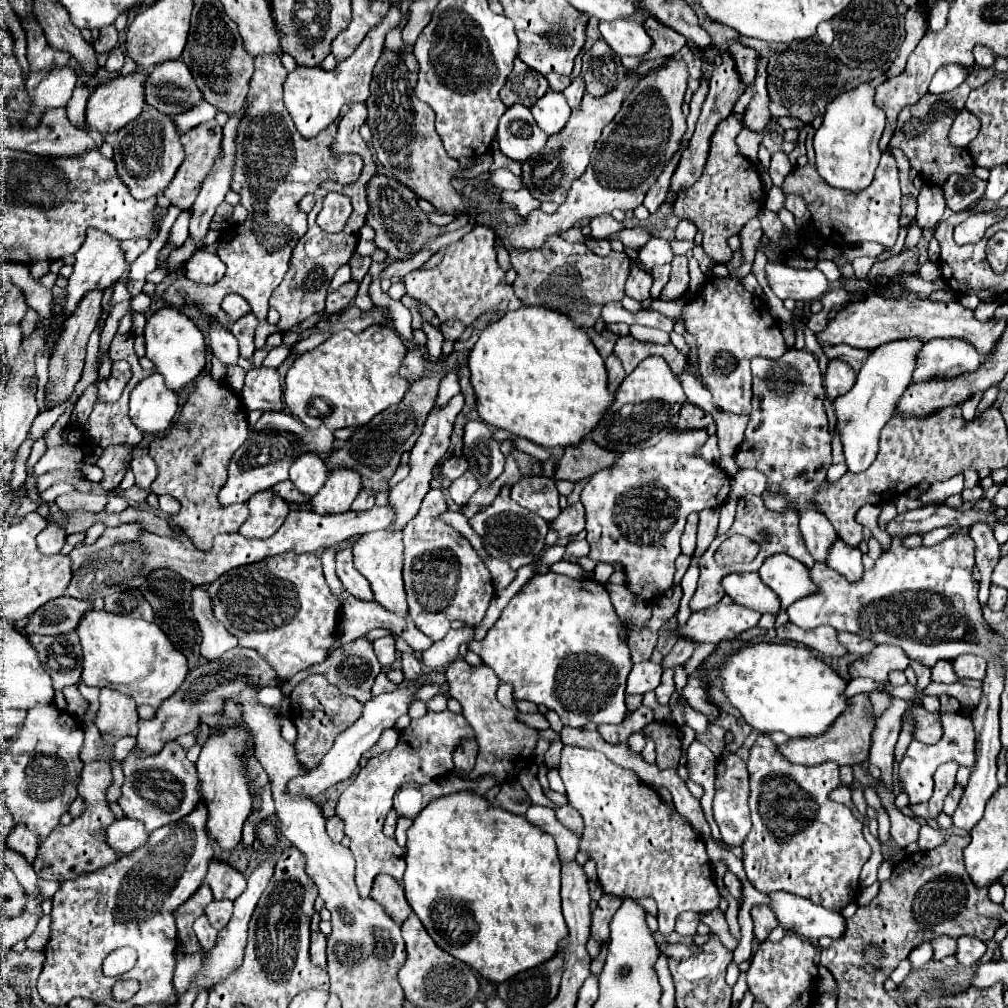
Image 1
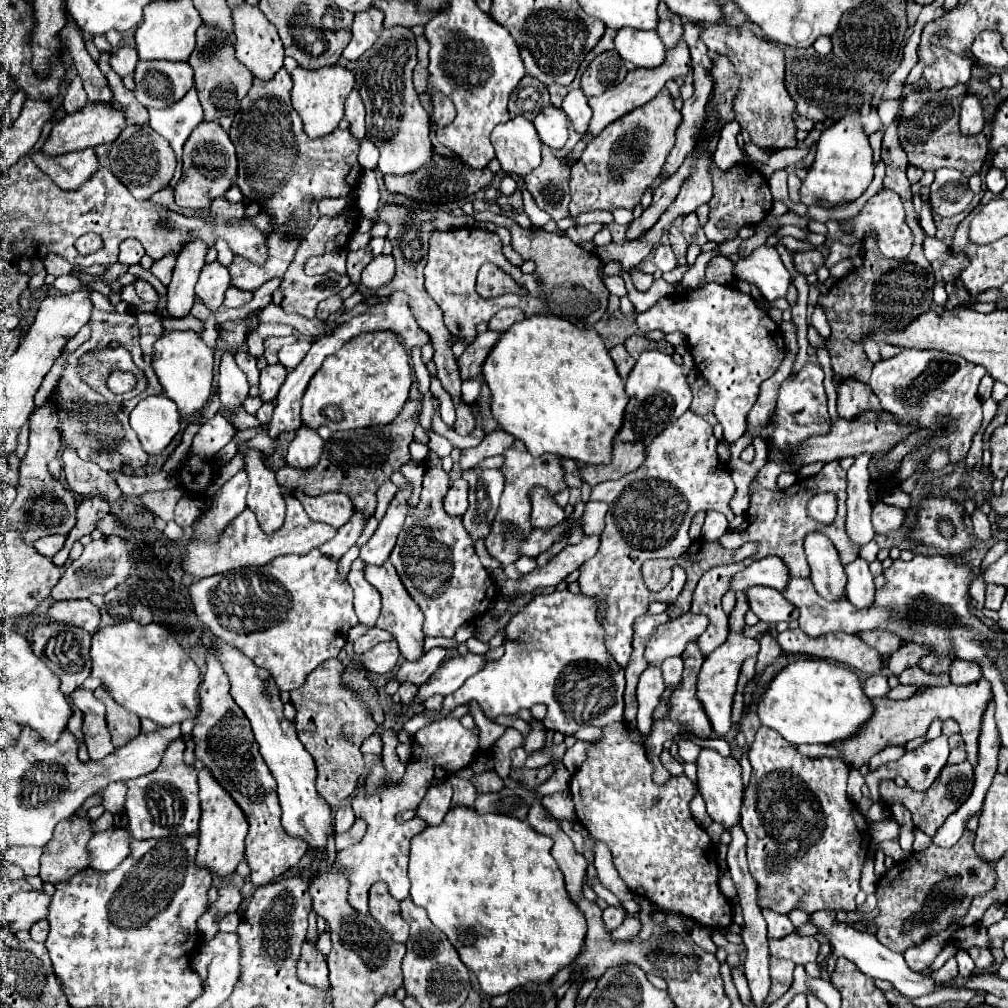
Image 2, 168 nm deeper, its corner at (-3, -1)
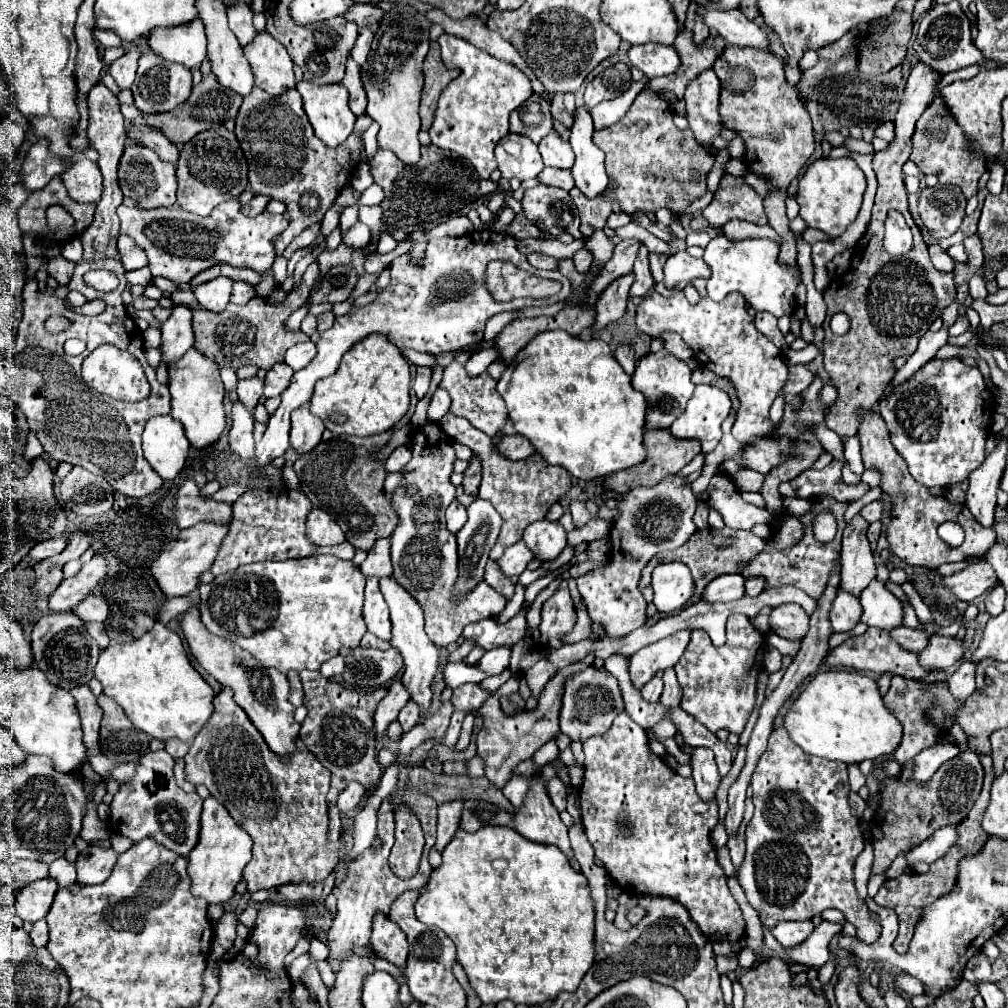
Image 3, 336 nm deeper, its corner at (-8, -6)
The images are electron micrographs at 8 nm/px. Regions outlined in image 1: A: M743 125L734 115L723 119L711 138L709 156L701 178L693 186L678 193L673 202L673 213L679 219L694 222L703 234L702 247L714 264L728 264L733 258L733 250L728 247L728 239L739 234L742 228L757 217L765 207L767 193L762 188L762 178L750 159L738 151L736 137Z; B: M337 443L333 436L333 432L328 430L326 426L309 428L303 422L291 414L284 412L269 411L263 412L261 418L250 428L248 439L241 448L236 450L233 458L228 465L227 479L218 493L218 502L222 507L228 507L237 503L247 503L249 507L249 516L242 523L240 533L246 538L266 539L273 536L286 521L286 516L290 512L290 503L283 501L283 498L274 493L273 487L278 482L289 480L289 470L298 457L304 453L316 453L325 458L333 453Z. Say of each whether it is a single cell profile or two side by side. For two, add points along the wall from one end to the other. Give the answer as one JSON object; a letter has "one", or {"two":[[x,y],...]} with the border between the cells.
{"A":"one","B":{"two":[[272,489],[266,488],[256,492],[247,502]]}}

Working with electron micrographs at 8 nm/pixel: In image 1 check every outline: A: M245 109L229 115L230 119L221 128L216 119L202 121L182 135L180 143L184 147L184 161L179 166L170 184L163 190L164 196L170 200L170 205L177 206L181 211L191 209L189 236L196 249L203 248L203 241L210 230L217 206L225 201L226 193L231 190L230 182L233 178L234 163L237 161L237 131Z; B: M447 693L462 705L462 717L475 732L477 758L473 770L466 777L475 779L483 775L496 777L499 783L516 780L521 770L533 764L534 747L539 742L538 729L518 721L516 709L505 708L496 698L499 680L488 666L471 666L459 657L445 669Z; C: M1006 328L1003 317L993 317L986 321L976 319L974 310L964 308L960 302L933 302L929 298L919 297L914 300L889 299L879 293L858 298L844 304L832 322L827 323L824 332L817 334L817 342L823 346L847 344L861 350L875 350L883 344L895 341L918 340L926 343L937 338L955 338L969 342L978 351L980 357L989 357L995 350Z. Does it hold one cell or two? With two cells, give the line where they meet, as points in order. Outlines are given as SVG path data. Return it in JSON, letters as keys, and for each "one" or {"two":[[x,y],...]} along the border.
{"A":{"two":[[223,128],[220,153],[213,168],[203,180],[191,208]]},"B":"one","C":"one"}

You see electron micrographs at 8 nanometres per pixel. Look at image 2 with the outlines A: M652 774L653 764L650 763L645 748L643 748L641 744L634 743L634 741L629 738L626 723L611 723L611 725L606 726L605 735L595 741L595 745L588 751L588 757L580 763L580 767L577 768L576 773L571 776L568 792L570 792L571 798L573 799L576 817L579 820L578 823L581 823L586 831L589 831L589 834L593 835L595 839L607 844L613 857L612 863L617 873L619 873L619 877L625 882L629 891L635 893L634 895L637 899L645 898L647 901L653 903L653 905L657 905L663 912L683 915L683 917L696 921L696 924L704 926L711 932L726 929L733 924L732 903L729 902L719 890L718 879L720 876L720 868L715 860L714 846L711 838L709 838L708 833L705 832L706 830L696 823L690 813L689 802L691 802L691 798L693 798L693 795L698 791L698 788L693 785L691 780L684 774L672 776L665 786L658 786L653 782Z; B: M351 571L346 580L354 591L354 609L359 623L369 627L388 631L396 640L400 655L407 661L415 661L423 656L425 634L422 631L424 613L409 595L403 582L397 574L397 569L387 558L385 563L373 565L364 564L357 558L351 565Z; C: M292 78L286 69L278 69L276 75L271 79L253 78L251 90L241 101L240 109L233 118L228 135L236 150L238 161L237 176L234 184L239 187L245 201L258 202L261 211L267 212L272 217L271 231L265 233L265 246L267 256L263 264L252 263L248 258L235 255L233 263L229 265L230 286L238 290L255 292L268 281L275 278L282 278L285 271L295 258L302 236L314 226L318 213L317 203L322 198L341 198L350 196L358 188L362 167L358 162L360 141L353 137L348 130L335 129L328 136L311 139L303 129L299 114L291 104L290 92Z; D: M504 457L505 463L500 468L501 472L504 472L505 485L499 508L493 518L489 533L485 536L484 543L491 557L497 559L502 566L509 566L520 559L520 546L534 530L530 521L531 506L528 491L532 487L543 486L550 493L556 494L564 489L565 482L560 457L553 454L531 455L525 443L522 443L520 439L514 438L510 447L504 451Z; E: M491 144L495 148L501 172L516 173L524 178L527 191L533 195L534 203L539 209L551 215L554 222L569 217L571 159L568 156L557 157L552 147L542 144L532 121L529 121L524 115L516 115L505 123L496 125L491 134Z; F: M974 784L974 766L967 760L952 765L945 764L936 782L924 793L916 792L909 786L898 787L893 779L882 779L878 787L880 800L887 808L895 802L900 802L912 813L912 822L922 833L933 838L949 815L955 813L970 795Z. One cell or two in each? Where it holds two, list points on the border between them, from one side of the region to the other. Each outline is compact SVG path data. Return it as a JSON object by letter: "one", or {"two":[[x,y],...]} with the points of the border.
{"A":"one","B":{"two":[[364,564],[364,578],[379,593],[381,602],[375,625]]},"C":"one","D":"one","E":{"two":[[542,144],[540,164],[523,177]]},"F":"one"}

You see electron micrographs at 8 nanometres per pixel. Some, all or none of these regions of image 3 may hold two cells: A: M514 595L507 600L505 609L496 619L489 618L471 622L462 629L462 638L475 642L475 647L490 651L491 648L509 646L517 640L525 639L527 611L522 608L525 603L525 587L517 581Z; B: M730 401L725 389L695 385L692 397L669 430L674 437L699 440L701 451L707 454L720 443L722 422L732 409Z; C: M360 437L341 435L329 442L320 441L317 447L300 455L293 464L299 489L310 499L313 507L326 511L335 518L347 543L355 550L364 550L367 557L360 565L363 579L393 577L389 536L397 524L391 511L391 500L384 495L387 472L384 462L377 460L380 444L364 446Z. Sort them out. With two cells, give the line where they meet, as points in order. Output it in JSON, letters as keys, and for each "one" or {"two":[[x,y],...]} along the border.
{"A":{"two":[[522,608],[505,622],[500,623],[494,619]]},"B":"one","C":{"two":[[388,538],[380,538],[367,553]]}}

